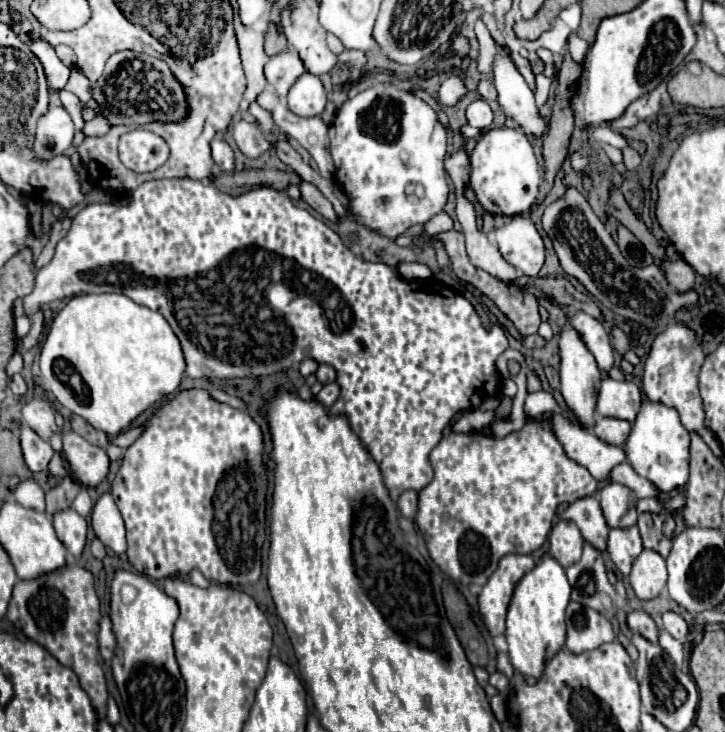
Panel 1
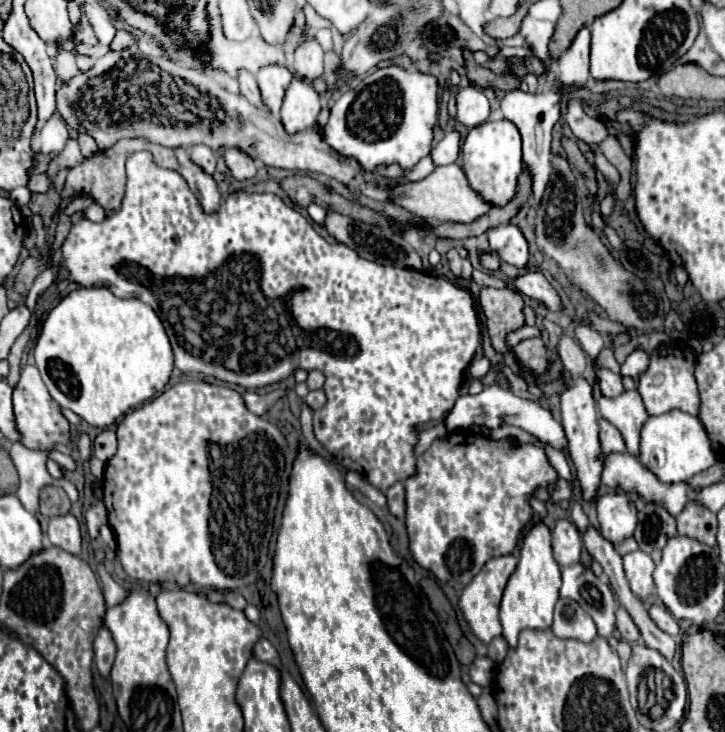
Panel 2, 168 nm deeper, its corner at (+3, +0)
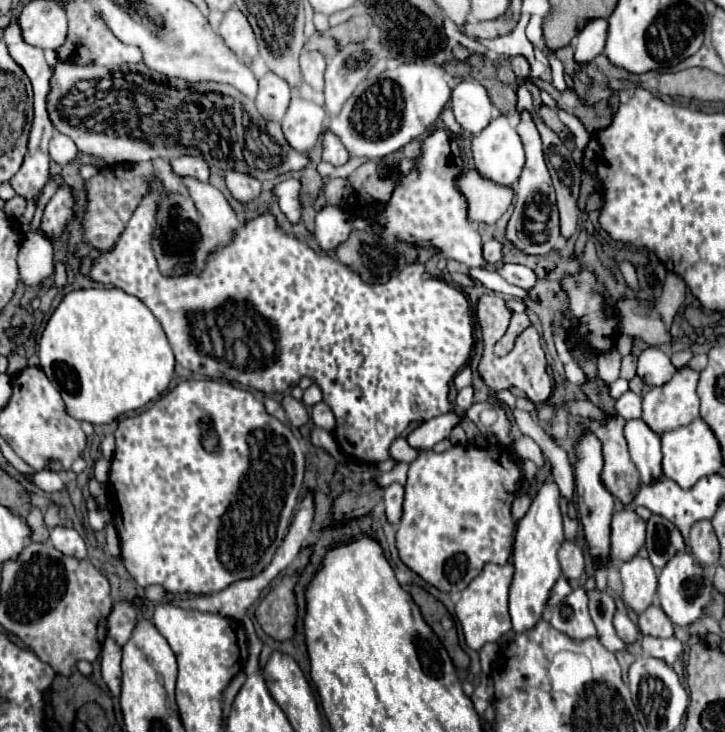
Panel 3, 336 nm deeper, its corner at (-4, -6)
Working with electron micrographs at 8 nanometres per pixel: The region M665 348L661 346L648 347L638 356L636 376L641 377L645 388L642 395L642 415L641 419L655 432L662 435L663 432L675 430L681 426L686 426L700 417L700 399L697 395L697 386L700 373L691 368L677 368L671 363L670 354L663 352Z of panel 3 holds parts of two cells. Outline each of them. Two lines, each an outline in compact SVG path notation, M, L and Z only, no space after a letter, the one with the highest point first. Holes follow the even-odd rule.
M661 346L648 347L638 356L636 376L641 377L645 388L663 386L671 379L676 367L671 363L670 354Z
M681 367L675 369L671 379L663 386L647 388L642 395L642 415L641 419L655 432L662 435L663 432L675 430L681 426L686 426L700 417L700 399L697 395L697 386L700 373L691 368Z

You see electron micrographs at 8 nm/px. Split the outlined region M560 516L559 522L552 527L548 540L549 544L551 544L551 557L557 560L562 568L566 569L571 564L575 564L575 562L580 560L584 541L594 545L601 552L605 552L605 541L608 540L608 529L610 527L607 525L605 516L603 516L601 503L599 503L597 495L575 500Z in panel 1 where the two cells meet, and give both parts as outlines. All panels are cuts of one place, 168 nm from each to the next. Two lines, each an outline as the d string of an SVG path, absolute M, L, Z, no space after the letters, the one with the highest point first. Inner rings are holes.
M597 495L575 500L560 516L564 520L575 522L584 541L605 552L605 541L608 540L610 527L603 516Z
M560 518L552 527L548 540L551 544L551 557L557 560L562 568L566 569L580 560L584 539L575 522Z

